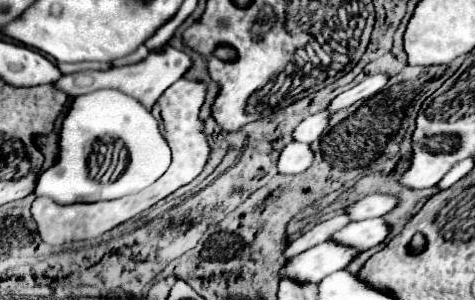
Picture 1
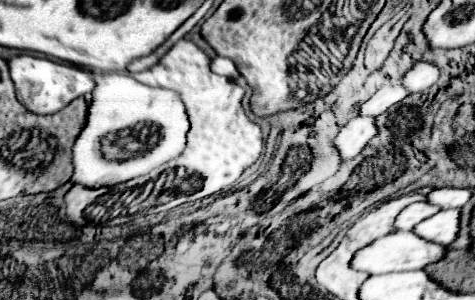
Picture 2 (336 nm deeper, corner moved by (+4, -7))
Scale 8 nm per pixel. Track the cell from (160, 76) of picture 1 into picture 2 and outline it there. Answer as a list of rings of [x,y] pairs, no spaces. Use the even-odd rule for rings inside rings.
[[[218,56],[214,58],[212,62],[212,70],[226,76],[226,78],[238,78],[238,70],[236,70],[236,64],[230,60],[230,58],[224,58],[224,56]]]

